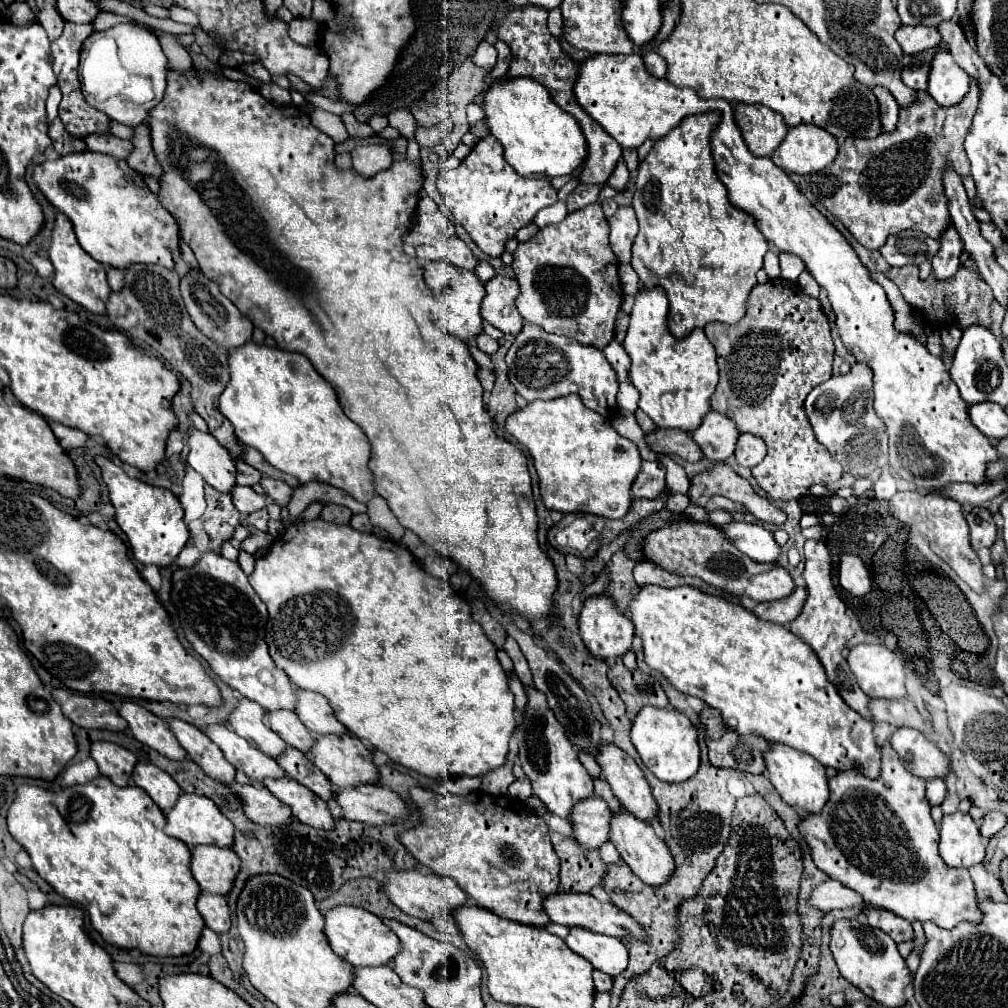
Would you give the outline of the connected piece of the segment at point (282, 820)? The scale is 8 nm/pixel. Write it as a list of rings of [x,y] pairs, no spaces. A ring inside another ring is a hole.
[[[237,782],[229,784],[231,790],[235,790],[243,802],[243,810],[247,814],[247,818],[251,818],[253,822],[261,824],[261,826],[285,826],[293,822],[293,814],[291,810],[277,800],[265,786],[257,788],[257,786],[241,786]]]

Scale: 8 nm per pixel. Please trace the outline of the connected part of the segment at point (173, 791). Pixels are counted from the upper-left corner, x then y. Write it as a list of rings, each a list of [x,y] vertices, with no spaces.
[[[139,762],[135,766],[133,784],[143,788],[155,800],[155,804],[163,810],[163,814],[167,814],[175,806],[177,798],[181,796],[179,784],[165,770],[149,762]]]

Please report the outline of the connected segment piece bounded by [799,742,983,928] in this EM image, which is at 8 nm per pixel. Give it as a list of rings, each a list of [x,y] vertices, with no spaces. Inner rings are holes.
[[[889,742],[881,748],[881,776],[877,780],[863,778],[857,770],[839,772],[829,780],[831,798],[823,814],[809,814],[801,820],[799,830],[805,834],[813,860],[829,878],[859,892],[873,908],[885,908],[909,922],[935,922],[941,928],[953,928],[959,922],[979,924],[983,914],[977,904],[975,884],[967,868],[951,868],[939,856],[939,830],[929,814],[925,796],[925,780],[905,770]]]

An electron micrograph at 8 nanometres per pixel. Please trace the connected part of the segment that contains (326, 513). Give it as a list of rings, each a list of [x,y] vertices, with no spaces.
[[[325,504],[321,518],[327,522],[333,522],[333,524],[349,524],[351,510],[345,506],[339,506],[339,504]]]

